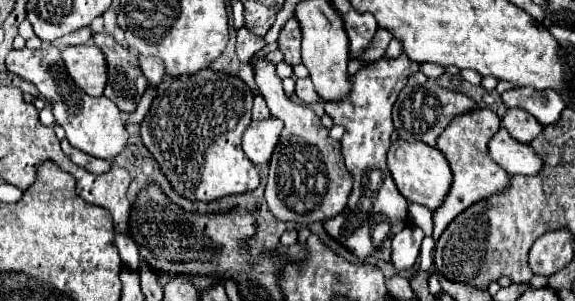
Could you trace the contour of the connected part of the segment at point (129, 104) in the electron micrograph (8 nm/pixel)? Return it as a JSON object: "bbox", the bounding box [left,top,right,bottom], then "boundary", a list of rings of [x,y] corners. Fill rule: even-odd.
{"bbox":[92,34,148,112],"boundary":[[[94,34],[92,40],[106,56],[108,82],[104,96],[110,98],[122,112],[134,112],[148,82],[136,62],[136,54],[120,46],[110,34]]]}

